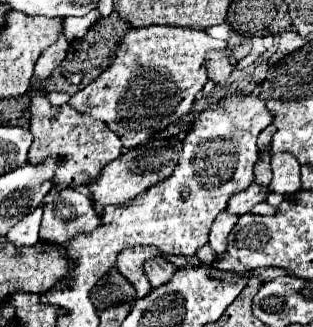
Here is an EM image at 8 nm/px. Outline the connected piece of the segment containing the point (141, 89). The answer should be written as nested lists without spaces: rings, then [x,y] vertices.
[[[131,28],[121,40],[113,64],[97,80],[73,94],[69,104],[79,112],[103,120],[121,138],[125,148],[135,148],[177,118],[189,114],[197,92],[207,82],[205,54],[209,48],[221,50],[227,48],[227,42],[193,28]]]

